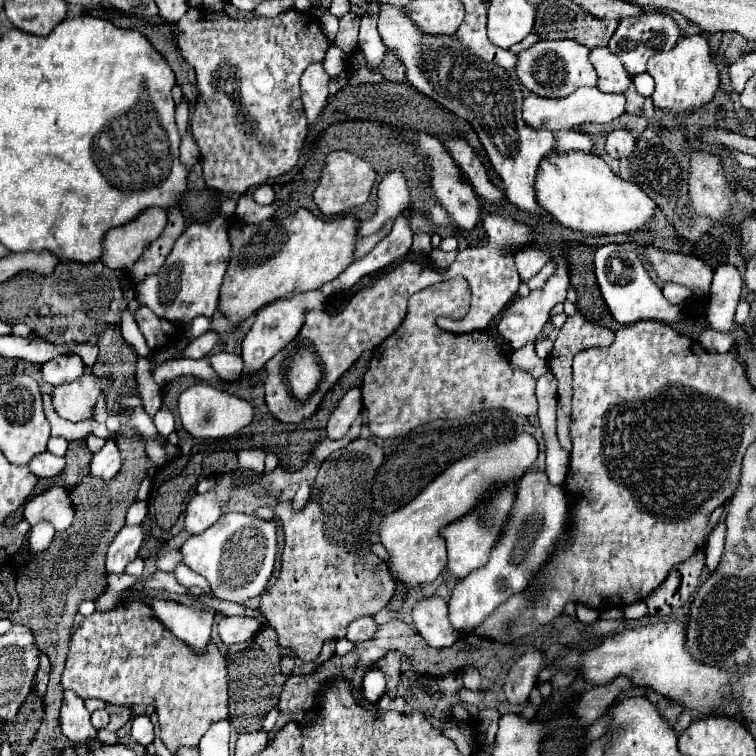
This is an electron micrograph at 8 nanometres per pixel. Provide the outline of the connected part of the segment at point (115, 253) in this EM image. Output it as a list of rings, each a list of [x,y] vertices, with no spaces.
[[[148,208],[130,224],[112,228],[104,238],[104,254],[100,260],[108,268],[128,270],[142,256],[144,248],[162,234],[166,222],[162,208]]]

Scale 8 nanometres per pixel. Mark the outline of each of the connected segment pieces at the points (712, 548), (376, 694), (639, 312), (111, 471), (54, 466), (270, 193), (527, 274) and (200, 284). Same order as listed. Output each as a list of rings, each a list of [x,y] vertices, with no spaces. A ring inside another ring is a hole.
[[[718,524],[706,542],[706,568],[708,568],[708,572],[714,572],[720,564],[720,556],[722,556],[722,548],[724,548],[724,532],[726,532],[726,526]]]
[[[374,666],[366,678],[364,678],[364,698],[368,702],[378,702],[382,696],[384,696],[384,690],[386,690],[386,680],[384,680],[384,674]]]
[[[604,244],[596,250],[594,258],[594,272],[596,280],[602,292],[602,298],[620,324],[634,324],[640,320],[660,320],[660,322],[678,322],[684,318],[684,312],[680,306],[670,304],[662,288],[656,286],[656,282],[650,278],[650,274],[644,270],[644,264],[640,260],[640,252],[634,246],[628,244]]]
[[[106,440],[104,448],[94,454],[90,470],[92,470],[92,476],[96,476],[96,478],[112,480],[118,474],[120,464],[122,464],[122,460],[120,460],[120,450],[118,450],[116,442]]]
[[[44,452],[44,454],[40,454],[40,456],[34,456],[28,466],[30,466],[30,470],[32,470],[38,478],[54,478],[54,476],[58,476],[58,474],[64,470],[66,460],[54,456],[54,454],[50,454],[50,452]]]
[[[268,184],[258,186],[258,190],[254,192],[254,200],[258,204],[272,204],[274,202],[274,190],[272,190],[272,186],[268,186]]]
[[[528,246],[526,250],[520,252],[520,256],[516,256],[516,266],[520,272],[520,278],[532,278],[536,272],[540,272],[540,268],[552,258],[550,248],[544,246]]]
[[[216,216],[210,224],[190,224],[186,232],[176,240],[164,266],[148,276],[136,288],[136,300],[140,306],[150,308],[158,318],[188,326],[192,318],[212,318],[216,312],[218,290],[228,266],[228,236],[224,236],[226,216]]]

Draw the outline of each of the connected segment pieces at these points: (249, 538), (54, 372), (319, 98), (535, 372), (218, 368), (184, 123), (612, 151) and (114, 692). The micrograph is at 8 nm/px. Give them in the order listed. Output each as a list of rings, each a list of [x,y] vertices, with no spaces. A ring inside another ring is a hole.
[[[228,512],[214,526],[184,542],[184,564],[210,582],[214,598],[244,604],[266,592],[266,586],[274,574],[274,562],[278,552],[276,526],[278,524],[274,518],[262,520],[254,514]]]
[[[56,356],[44,364],[40,364],[42,378],[48,384],[60,384],[60,380],[76,380],[88,368],[82,364],[78,356]]]
[[[314,62],[306,68],[306,72],[300,78],[300,88],[302,88],[302,102],[304,102],[304,112],[308,120],[318,120],[326,100],[328,100],[328,80],[330,76],[326,74],[322,62]]]
[[[528,342],[526,346],[514,350],[510,354],[510,360],[518,366],[518,368],[524,368],[528,372],[532,372],[532,377],[537,380],[548,370],[548,362],[538,358],[536,350],[534,350],[534,342]]]
[[[220,352],[210,358],[210,366],[222,380],[236,380],[242,372],[242,358],[236,354]]]
[[[184,98],[176,106],[176,124],[178,124],[178,132],[180,134],[184,134],[188,130],[188,102]]]
[[[614,130],[606,136],[606,154],[620,160],[630,156],[634,150],[634,136],[628,130]]]
[[[142,600],[120,602],[108,612],[94,612],[86,616],[70,636],[70,654],[62,676],[62,686],[74,690],[82,700],[98,698],[116,706],[152,705],[162,730],[164,746],[176,754],[182,746],[196,746],[204,732],[218,720],[228,718],[228,680],[224,655],[211,639],[202,656],[192,656],[172,632],[168,632],[152,614],[152,608]]]

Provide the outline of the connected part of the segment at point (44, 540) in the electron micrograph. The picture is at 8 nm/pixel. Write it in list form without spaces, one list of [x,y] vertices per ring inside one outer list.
[[[38,522],[36,526],[32,526],[30,534],[28,534],[30,554],[38,556],[44,550],[48,550],[48,546],[52,544],[52,538],[54,538],[54,526],[50,522]]]

